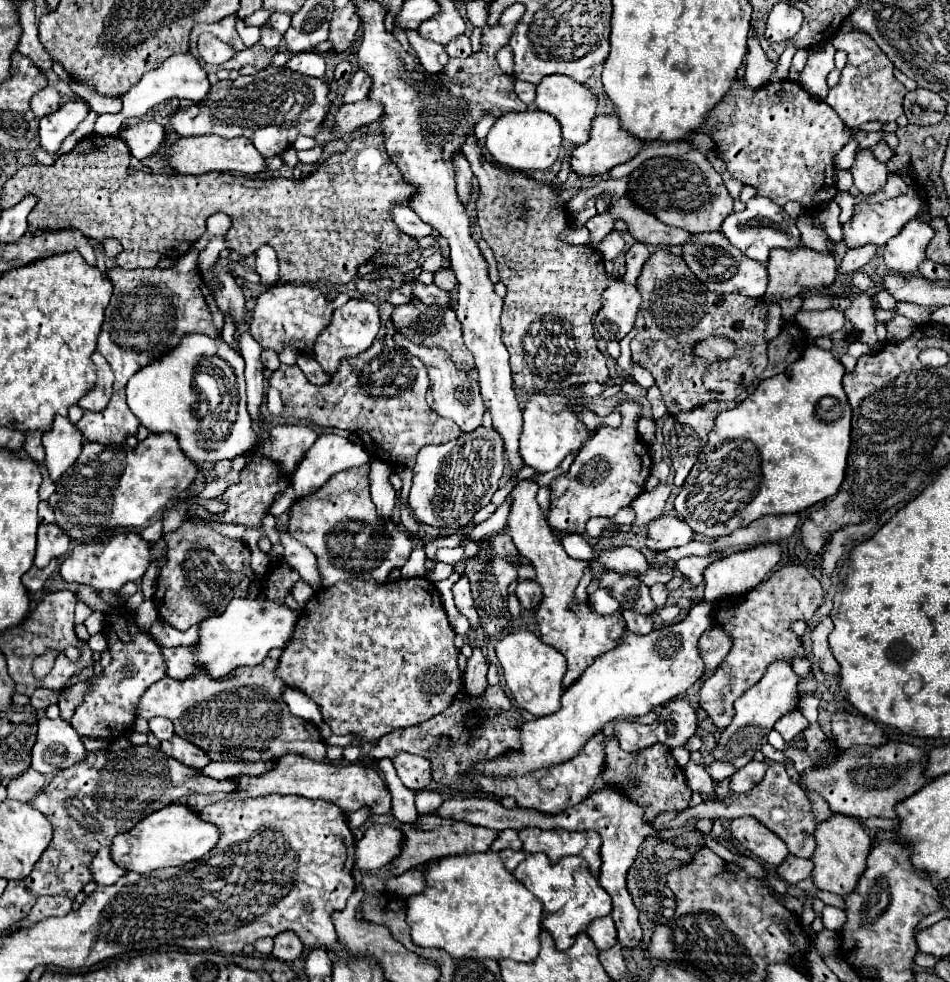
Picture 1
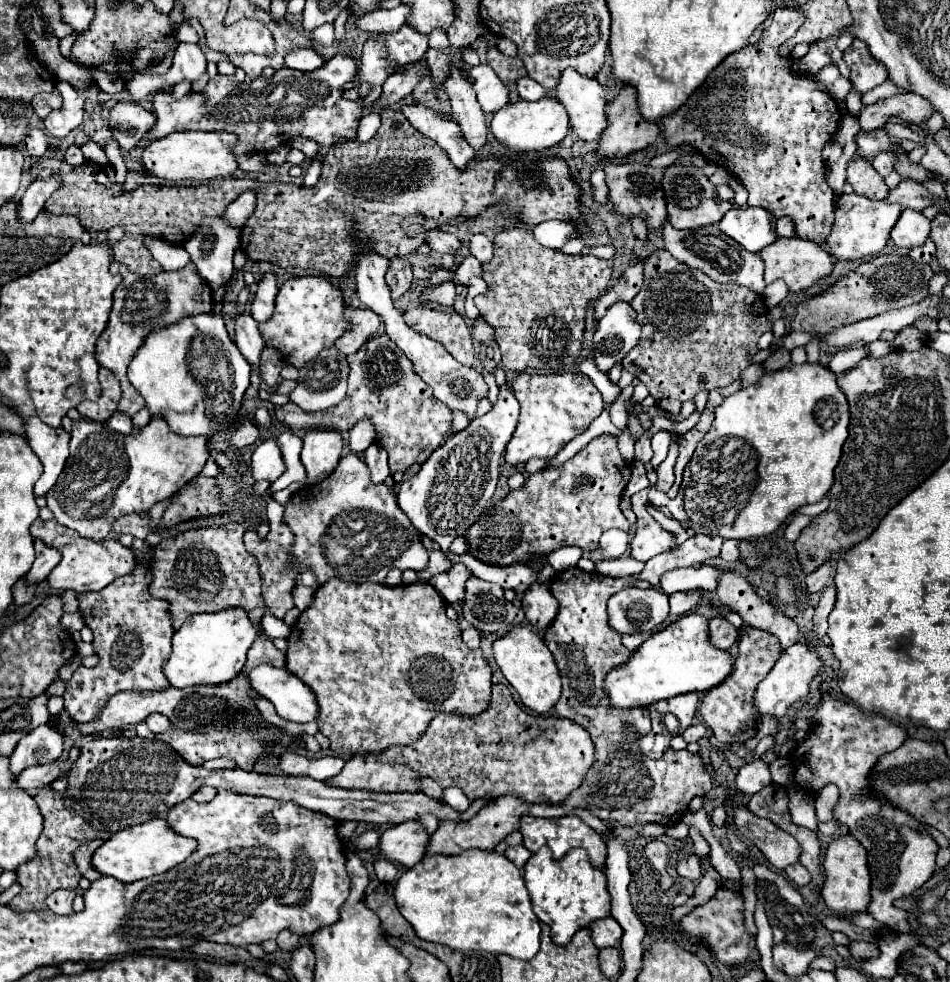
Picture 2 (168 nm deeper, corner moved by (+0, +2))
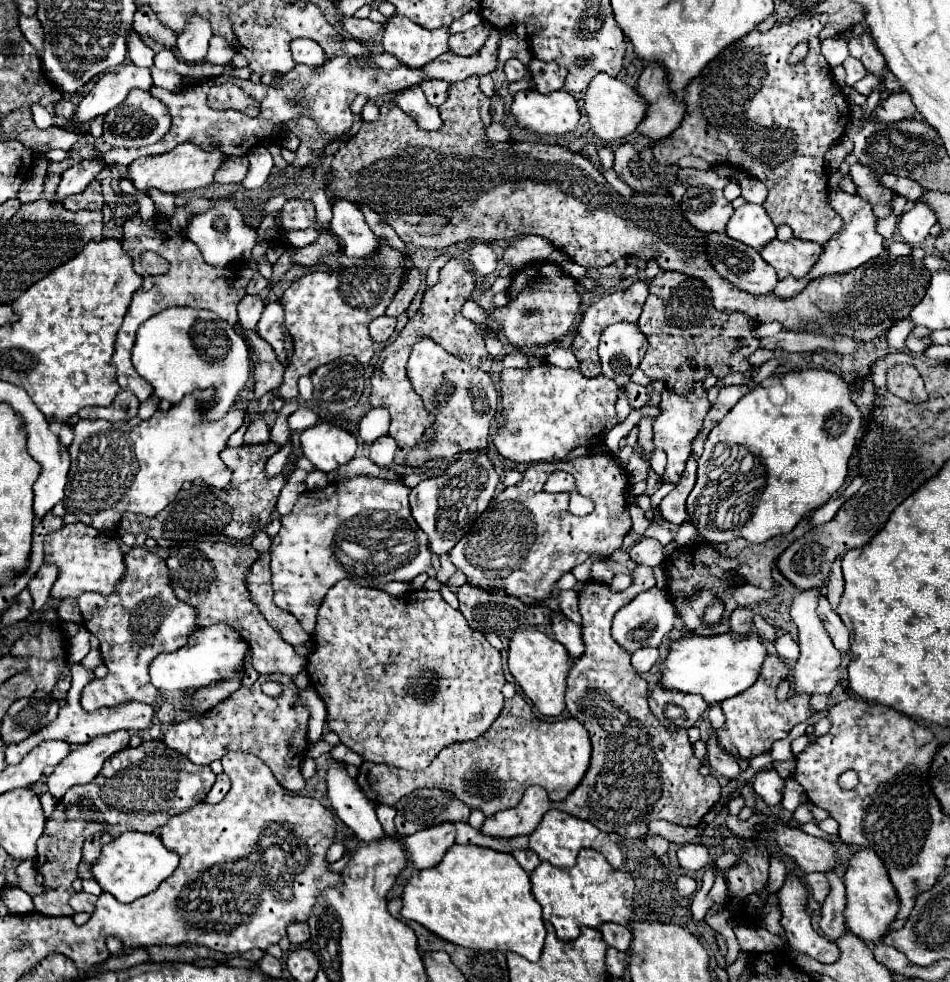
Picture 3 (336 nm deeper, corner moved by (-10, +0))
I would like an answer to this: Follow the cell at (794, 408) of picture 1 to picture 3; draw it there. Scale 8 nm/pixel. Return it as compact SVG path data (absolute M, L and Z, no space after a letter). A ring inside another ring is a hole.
M805 369L783 375L787 401L773 405L765 387L751 389L725 417L713 427L699 459L697 483L687 497L687 513L705 541L723 543L743 537L751 543L789 533L809 511L825 505L847 477L847 461L861 433L861 413L849 397L847 383L829 371Z

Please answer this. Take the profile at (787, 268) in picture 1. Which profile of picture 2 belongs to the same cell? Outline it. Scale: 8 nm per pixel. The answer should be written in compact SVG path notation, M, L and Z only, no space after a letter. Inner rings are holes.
M799 237L777 239L775 243L767 245L759 255L765 261L765 283L769 285L777 279L783 279L787 283L789 291L793 291L793 293L809 289L811 285L829 277L833 271L831 255L825 249L821 249L821 245L815 245L815 241L807 241L807 239L799 239Z

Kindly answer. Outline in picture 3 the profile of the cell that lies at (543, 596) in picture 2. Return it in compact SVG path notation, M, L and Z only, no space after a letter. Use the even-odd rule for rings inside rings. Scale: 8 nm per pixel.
M553 613L553 637L569 651L571 659L579 659L581 651L585 651L585 645L581 643L581 629L569 621L563 613Z

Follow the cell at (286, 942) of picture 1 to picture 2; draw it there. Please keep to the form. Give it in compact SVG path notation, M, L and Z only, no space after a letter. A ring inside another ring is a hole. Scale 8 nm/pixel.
M281 931L279 937L277 937L277 945L279 945L281 951L295 951L297 945L299 945L299 937L295 933Z

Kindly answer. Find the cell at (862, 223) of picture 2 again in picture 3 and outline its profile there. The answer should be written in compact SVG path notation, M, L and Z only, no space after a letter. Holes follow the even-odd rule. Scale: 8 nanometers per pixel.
M829 191L829 205L843 219L841 231L837 231L837 235L833 235L833 239L829 239L829 243L823 245L823 253L821 253L819 261L813 265L813 271L809 271L809 275L805 279L783 279L783 281L777 283L777 287L775 287L777 297L785 297L785 299L795 297L799 291L803 291L807 287L809 281L825 277L825 275L847 273L847 271L857 269L859 265L875 259L879 253L885 251L885 241L875 231L877 217L873 215L873 211L871 211L871 207L869 207L869 203L865 199L861 199L859 195L849 195L845 191Z

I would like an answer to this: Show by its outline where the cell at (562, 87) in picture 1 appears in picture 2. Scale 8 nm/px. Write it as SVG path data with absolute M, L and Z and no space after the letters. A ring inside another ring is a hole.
M565 69L553 97L565 105L571 129L585 141L597 141L605 123L605 89L597 79L587 79L575 69Z

